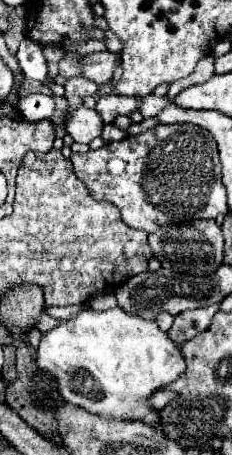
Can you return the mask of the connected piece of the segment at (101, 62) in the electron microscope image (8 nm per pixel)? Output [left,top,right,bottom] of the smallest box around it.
[80,52,118,86]

